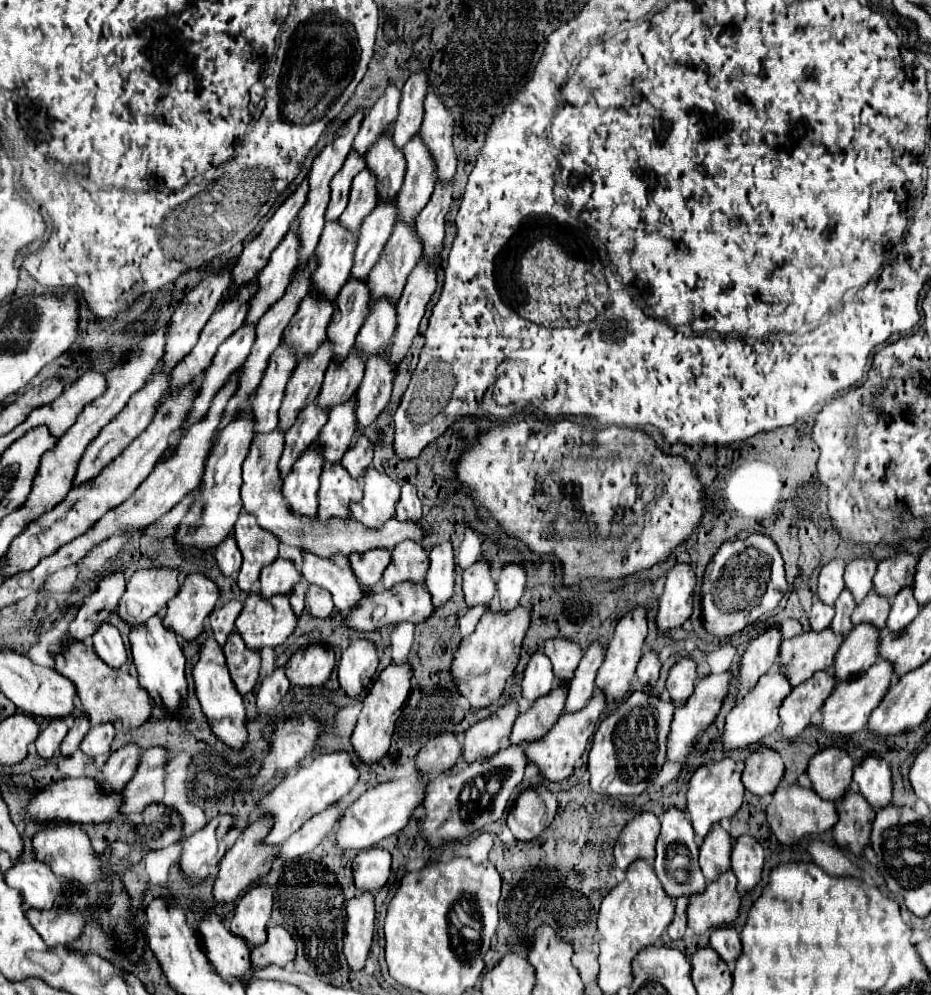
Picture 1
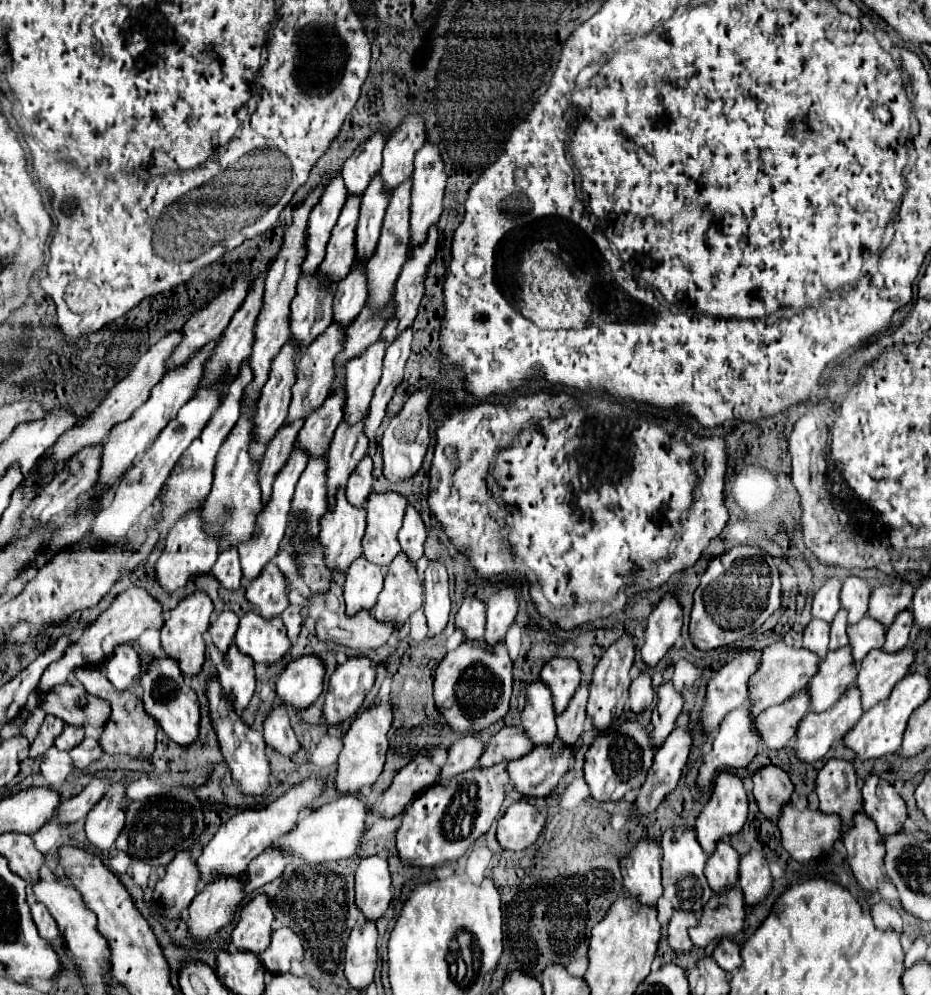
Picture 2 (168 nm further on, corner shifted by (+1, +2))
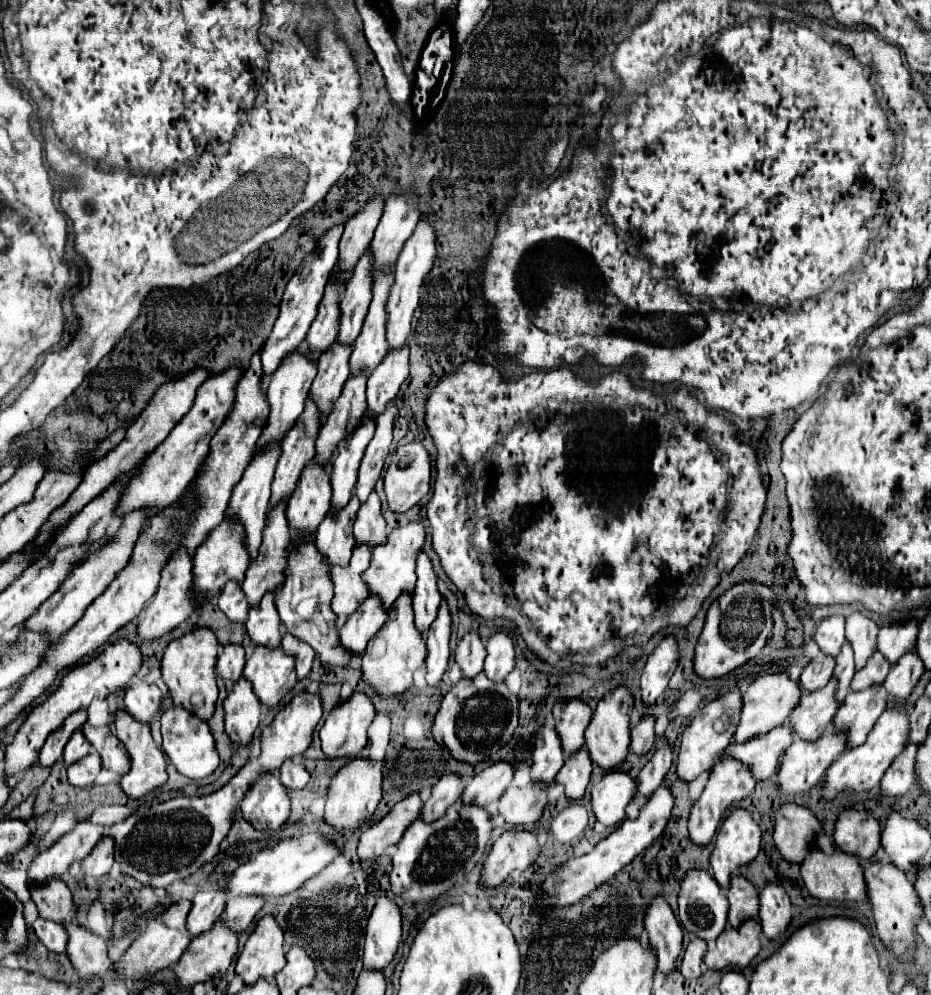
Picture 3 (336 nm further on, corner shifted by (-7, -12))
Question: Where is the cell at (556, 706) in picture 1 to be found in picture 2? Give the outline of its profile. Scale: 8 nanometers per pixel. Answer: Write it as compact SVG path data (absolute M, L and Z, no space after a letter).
M505 727L497 735L489 739L485 745L483 755L479 757L477 767L485 769L489 765L497 765L501 761L513 761L517 757L523 757L533 749L533 743L525 737L523 731L517 731L515 727Z

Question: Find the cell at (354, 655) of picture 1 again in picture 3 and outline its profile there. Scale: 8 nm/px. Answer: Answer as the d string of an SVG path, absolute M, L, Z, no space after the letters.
M355 691L347 701L337 705L325 719L321 747L327 757L357 757L367 745L367 727L375 717L371 699Z

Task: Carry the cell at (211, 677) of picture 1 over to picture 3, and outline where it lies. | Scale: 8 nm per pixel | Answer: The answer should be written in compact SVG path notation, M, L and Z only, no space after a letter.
M275 771L261 773L253 781L245 793L245 799L241 801L241 813L255 829L261 831L277 829L287 821L289 797Z

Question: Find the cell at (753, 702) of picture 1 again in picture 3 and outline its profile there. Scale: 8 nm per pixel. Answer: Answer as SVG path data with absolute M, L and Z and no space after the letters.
M725 757L721 759L713 769L711 769L711 775L709 775L709 781L699 797L699 801L695 801L693 809L691 809L691 817L689 817L689 835L693 839L693 843L697 845L707 845L715 831L717 831L717 825L723 817L723 813L727 811L729 805L745 799L755 787L755 779L753 779L753 773L751 773L751 767L743 761L737 761L737 759L731 759L731 757Z

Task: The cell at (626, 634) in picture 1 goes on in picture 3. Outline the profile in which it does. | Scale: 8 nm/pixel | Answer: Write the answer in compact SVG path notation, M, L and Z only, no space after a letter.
M619 685L613 691L609 691L605 697L599 699L595 713L591 717L591 723L585 731L585 745L587 751L593 759L593 763L597 763L599 767L603 767L605 771L615 769L617 765L621 765L627 757L629 751L629 715L633 711L633 693L629 687Z

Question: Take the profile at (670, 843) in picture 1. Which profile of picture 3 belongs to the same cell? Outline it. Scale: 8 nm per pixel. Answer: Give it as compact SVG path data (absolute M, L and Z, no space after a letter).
M689 869L683 879L681 879L681 889L679 889L679 921L683 929L693 933L695 937L701 937L705 941L717 939L717 935L725 929L727 925L727 897L721 893L721 885L713 879L713 875L705 869Z

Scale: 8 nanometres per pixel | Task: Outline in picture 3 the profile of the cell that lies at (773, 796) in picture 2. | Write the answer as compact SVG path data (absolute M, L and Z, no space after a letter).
M783 803L779 809L775 809L773 839L787 861L801 863L801 857L807 855L809 847L813 847L817 831L821 831L821 823L807 807Z

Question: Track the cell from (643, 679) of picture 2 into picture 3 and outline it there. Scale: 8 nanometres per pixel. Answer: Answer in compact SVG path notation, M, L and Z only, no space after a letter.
M645 715L631 731L631 749L637 755L645 755L653 749L655 743L655 719L651 715Z

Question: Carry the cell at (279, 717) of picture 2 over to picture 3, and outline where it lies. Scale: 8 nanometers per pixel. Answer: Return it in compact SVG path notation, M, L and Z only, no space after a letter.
M287 759L279 769L279 777L287 789L303 789L309 783L303 759Z

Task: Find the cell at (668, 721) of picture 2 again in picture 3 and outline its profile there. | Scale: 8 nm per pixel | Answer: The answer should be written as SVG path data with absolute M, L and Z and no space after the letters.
M669 743L661 745L649 759L649 763L641 769L639 773L639 791L637 795L643 795L643 797L649 797L657 785L663 783L669 767L671 767L671 761L673 761L673 747Z

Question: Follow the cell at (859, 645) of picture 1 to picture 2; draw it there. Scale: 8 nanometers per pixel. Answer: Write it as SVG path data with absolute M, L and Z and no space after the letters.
M849 647L829 651L827 657L819 663L815 677L809 681L807 691L811 697L811 709L821 713L837 703L841 693L855 683L857 667L853 665L853 657Z

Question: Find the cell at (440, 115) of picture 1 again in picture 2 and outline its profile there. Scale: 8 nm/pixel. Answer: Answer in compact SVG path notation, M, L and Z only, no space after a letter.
M425 143L423 149L417 153L415 157L415 173L413 173L413 193L411 193L411 219L409 219L409 249L413 249L413 245L421 245L421 241L425 241L429 225L435 225L441 217L441 203L443 203L443 193L445 193L445 165L443 159L439 155L439 151L431 145Z

